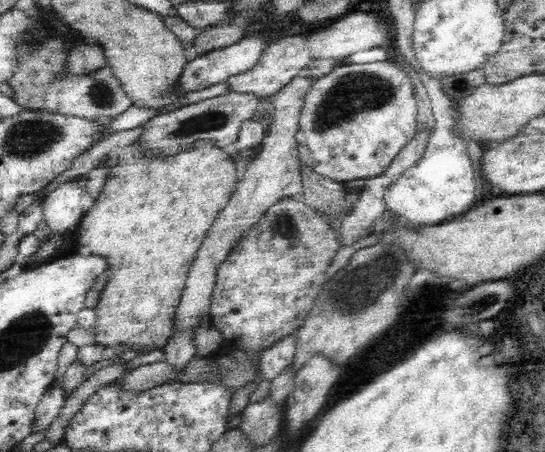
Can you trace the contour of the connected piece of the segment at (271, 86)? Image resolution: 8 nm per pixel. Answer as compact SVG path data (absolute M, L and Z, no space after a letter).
M304 35L285 36L271 42L258 56L251 70L230 75L225 82L228 84L229 91L251 93L261 97L261 100L267 100L271 95L279 92L285 84L289 84L293 77L297 76L312 61L313 58L306 50Z

